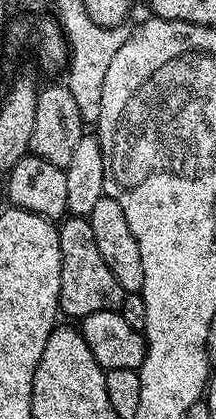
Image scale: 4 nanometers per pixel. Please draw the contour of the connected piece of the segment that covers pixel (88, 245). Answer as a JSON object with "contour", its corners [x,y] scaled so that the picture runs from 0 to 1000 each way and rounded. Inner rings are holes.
{"contour":[[[319,516],[273,539],[273,601],[282,604],[282,666],[273,668],[273,740],[306,761],[370,764],[421,754],[421,745],[481,740],[556,742],[583,692],[551,668],[514,659],[514,640],[458,604],[440,582],[440,554],[421,554],[407,518]]]}

